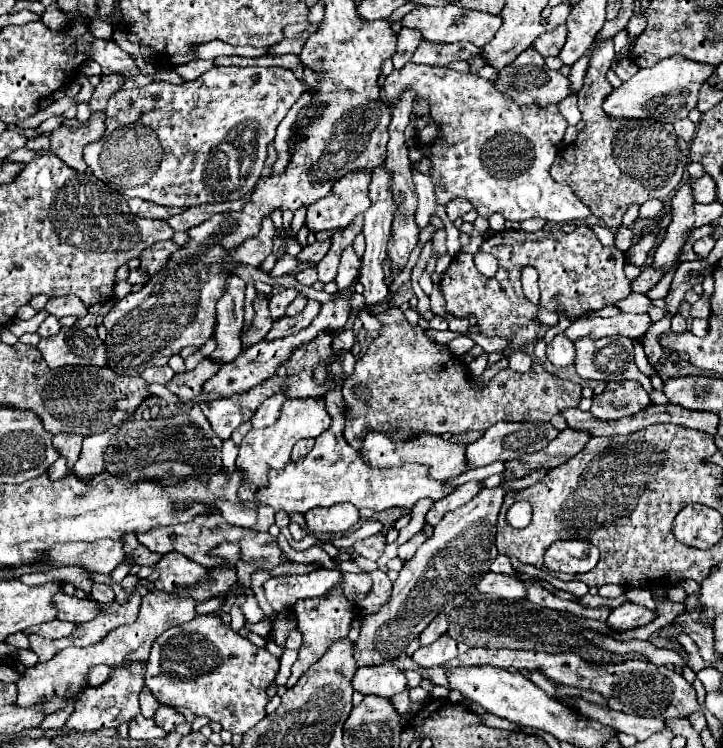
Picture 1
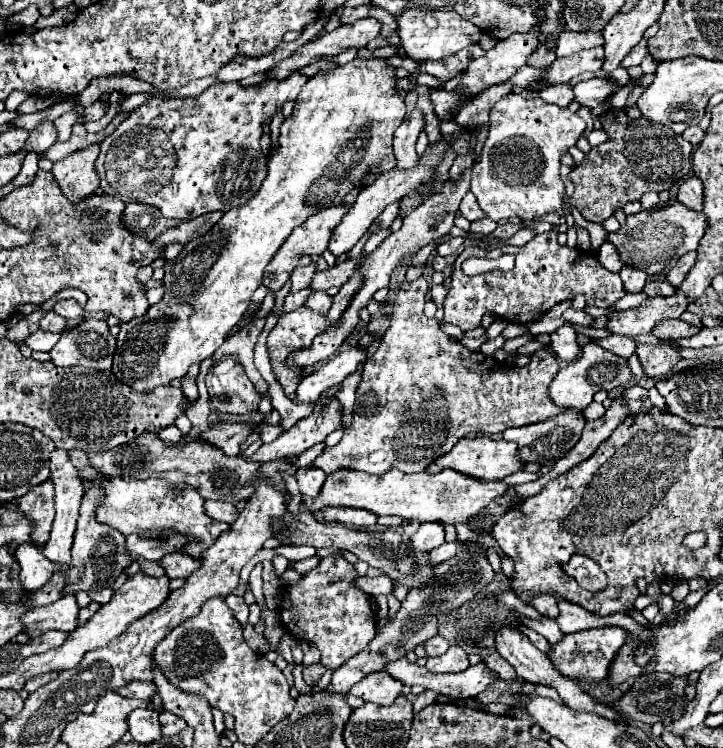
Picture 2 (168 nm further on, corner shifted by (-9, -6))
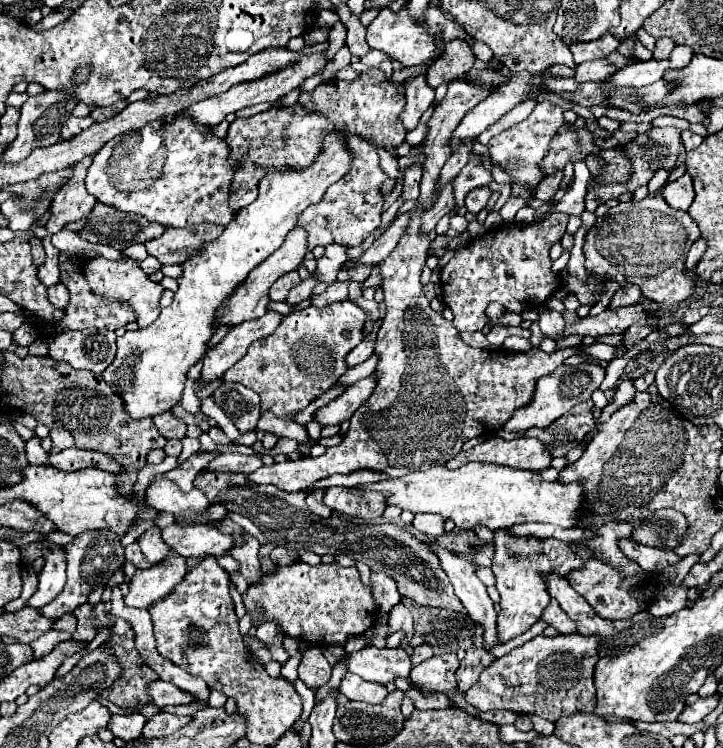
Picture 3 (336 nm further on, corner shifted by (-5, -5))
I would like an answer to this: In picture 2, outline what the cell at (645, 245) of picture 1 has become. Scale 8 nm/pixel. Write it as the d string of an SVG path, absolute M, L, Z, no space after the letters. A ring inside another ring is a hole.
M624 265L620 269L620 279L624 281L624 289L628 293L638 293L638 291L642 291L648 275L642 269L636 269L632 265Z

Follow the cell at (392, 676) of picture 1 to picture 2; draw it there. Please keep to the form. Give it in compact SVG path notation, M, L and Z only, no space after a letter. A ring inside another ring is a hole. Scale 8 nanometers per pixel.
M378 671L358 681L350 689L350 693L364 701L372 701L376 705L392 705L396 697L402 695L402 687L404 685L400 681L396 681L394 677L388 677L388 673L384 671Z

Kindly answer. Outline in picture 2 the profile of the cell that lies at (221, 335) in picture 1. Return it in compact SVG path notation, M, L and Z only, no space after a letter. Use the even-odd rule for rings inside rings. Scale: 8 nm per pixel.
M226 355L206 375L206 387L216 411L222 413L252 413L258 409L260 395L246 377L236 355Z

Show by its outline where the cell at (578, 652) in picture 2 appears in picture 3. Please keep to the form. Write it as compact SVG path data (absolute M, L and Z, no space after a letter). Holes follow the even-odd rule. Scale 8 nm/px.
M558 634L554 638L536 636L526 644L514 648L510 654L496 658L488 668L482 670L478 682L464 694L466 702L472 704L478 712L488 712L496 708L512 710L518 714L536 714L550 722L560 720L562 716L572 716L576 712L590 714L596 704L594 694L594 664L598 660L598 638L596 636L582 636L582 634Z

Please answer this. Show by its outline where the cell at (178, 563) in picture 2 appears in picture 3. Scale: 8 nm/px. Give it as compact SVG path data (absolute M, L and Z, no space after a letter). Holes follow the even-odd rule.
M152 526L150 530L146 530L140 540L140 550L144 552L144 556L148 558L150 564L158 564L168 556L168 544L164 544L164 540L160 540L160 528Z

